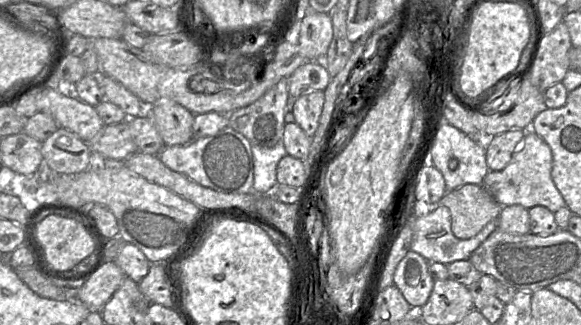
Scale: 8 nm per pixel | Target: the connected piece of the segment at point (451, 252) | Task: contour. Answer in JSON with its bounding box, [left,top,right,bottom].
[410,205,498,264]

